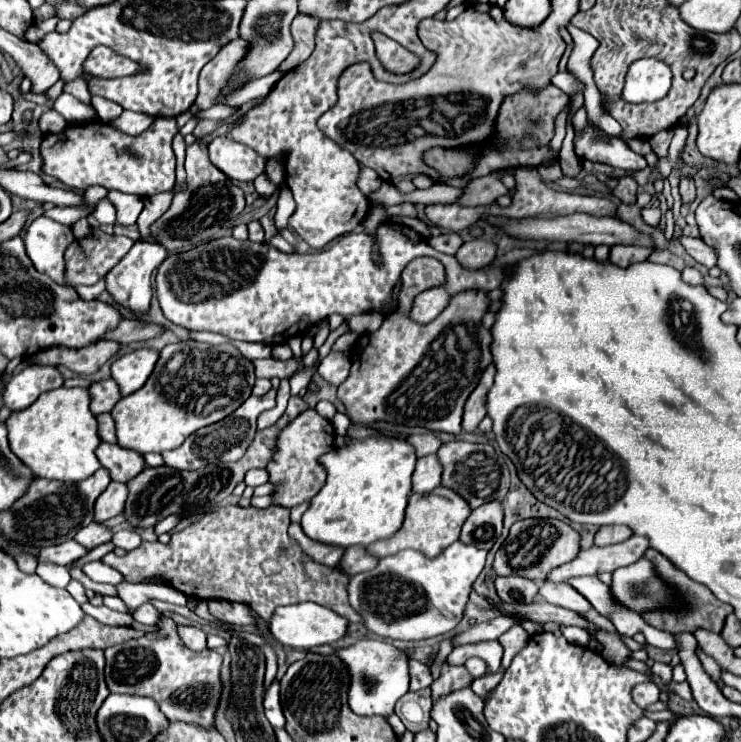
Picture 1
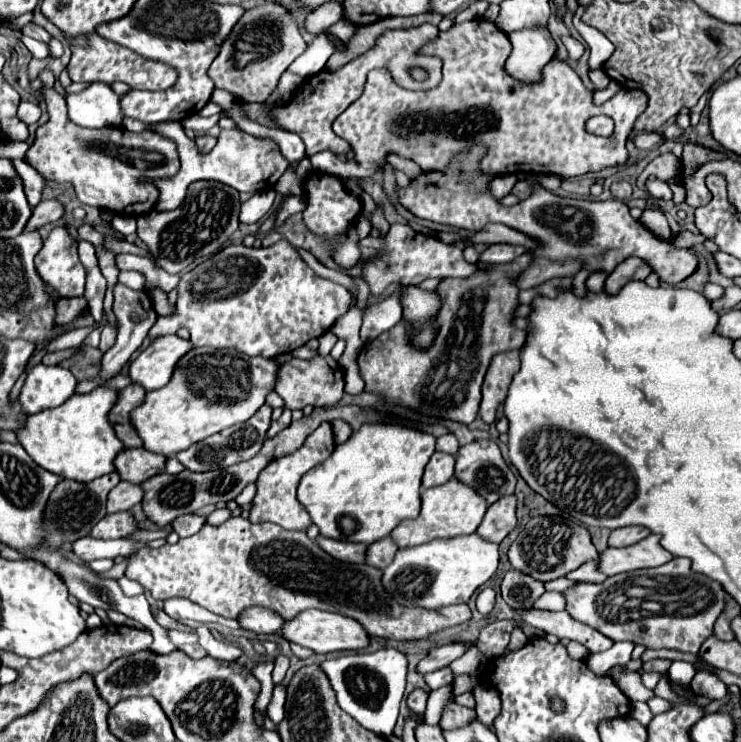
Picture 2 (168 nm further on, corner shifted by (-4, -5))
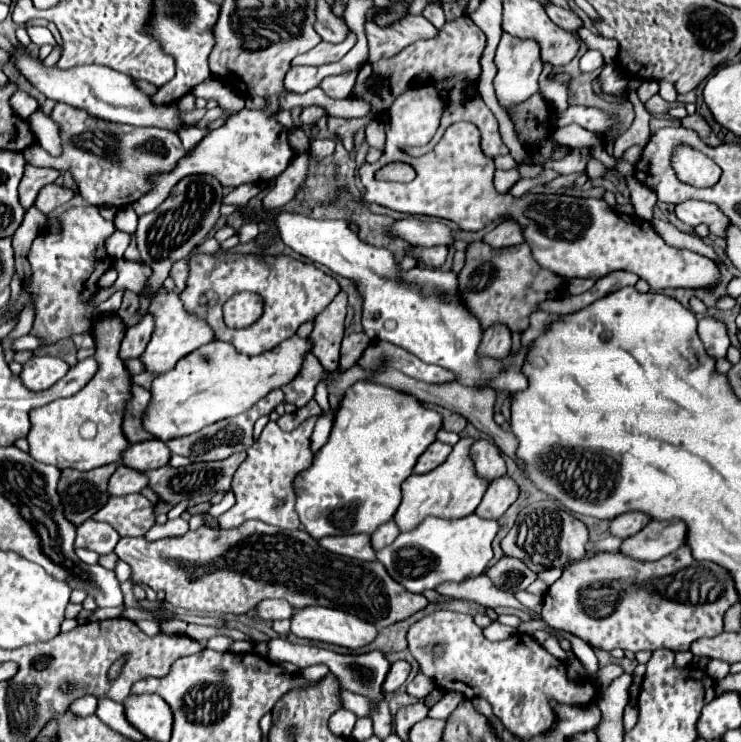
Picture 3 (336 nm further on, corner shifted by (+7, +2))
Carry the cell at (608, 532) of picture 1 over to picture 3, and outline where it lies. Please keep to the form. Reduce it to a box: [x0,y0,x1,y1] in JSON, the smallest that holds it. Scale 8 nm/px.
[610,512,652,538]

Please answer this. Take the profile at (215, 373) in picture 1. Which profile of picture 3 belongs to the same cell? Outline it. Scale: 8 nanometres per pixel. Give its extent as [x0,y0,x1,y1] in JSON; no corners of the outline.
[144,338,312,442]

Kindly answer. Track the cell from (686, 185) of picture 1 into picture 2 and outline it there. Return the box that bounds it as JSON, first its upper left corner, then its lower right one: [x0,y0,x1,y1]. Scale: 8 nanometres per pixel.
[681,145,721,175]

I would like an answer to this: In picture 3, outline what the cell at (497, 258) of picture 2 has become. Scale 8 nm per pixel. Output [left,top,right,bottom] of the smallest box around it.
[484,220,524,248]

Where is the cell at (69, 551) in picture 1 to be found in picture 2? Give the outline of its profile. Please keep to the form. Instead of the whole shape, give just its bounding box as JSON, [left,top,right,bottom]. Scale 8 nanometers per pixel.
[73,537,143,563]

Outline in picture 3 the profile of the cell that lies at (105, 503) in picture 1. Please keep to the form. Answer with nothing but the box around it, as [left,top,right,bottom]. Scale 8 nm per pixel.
[108,464,148,496]

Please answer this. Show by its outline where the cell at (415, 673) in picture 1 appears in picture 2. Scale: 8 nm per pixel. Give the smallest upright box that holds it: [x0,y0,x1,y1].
[407,689,429,713]

